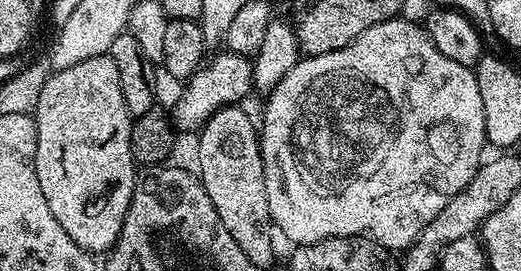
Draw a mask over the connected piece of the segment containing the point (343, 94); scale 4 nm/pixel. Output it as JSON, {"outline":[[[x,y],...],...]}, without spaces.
{"outline":[[[395,18],[380,22],[376,26],[364,30],[364,34],[360,34],[353,42],[340,50],[332,50],[328,54],[306,56],[299,59],[298,64],[292,66],[292,70],[288,70],[288,74],[284,74],[284,78],[280,83],[265,97],[266,113],[262,116],[262,124],[260,120],[260,143],[262,146],[262,161],[264,162],[264,186],[268,194],[268,210],[270,211],[273,227],[277,231],[279,228],[291,240],[291,245],[315,244],[328,238],[340,238],[341,236],[361,237],[364,235],[373,241],[379,249],[398,248],[397,250],[405,250],[409,248],[412,242],[416,242],[420,230],[424,230],[424,226],[428,226],[428,222],[432,222],[432,218],[436,218],[436,214],[440,214],[440,210],[444,210],[444,206],[448,206],[448,202],[452,202],[452,198],[456,194],[460,194],[460,190],[464,190],[464,186],[468,186],[468,182],[476,175],[480,165],[483,163],[482,148],[487,147],[486,131],[484,130],[484,102],[480,102],[480,86],[474,77],[474,68],[465,68],[460,66],[460,62],[452,62],[452,58],[444,58],[444,54],[440,54],[440,50],[436,50],[436,46],[427,36],[425,27],[421,23],[413,24],[410,20],[402,19]]]}

